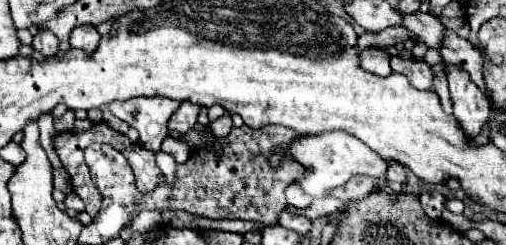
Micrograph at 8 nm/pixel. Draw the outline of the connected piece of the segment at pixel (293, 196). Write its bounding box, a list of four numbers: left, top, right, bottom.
[286,184,312,210]

